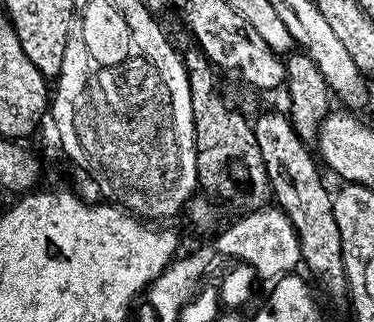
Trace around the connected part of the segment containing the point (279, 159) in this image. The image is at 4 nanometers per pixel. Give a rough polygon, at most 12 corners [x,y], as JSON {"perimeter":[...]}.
{"perimeter":[[285,112],[252,124],[301,264],[348,292],[332,193]]}

